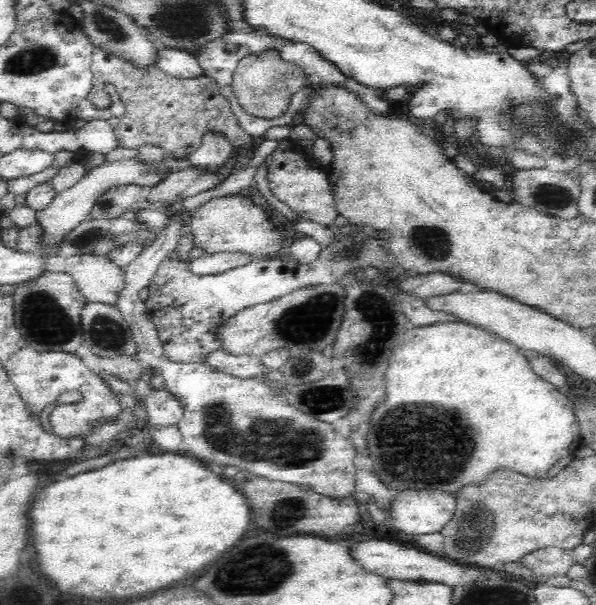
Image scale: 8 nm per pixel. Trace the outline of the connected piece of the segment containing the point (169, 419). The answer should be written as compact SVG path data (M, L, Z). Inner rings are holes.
M165 384L149 394L144 403L153 426L177 425L185 413L182 401Z

